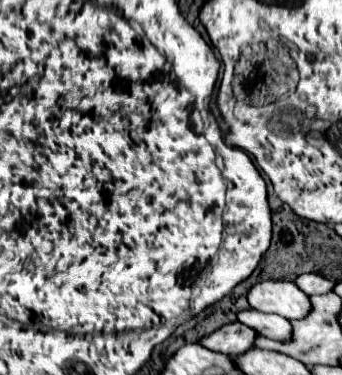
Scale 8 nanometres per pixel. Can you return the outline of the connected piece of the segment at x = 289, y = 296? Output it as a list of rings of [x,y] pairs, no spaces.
[[[265,280],[255,284],[247,294],[249,304],[259,312],[273,312],[287,320],[305,318],[311,310],[309,296],[305,296],[295,282],[287,280]]]

